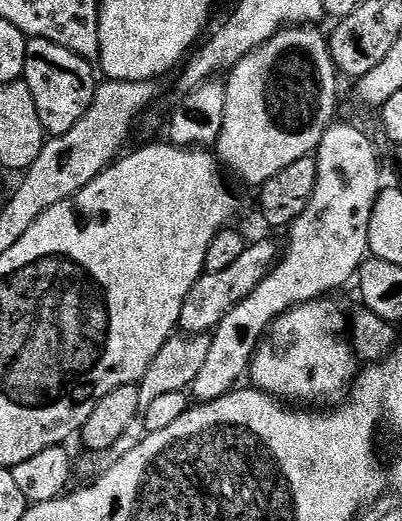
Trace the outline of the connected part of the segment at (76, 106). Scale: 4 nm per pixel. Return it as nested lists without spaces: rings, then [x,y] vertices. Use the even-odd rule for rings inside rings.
[[[29,40],[27,62],[25,63],[25,85],[35,98],[35,110],[39,110],[39,122],[43,122],[50,137],[62,136],[87,114],[97,93],[98,77],[93,77],[94,65],[71,50],[50,40]]]

